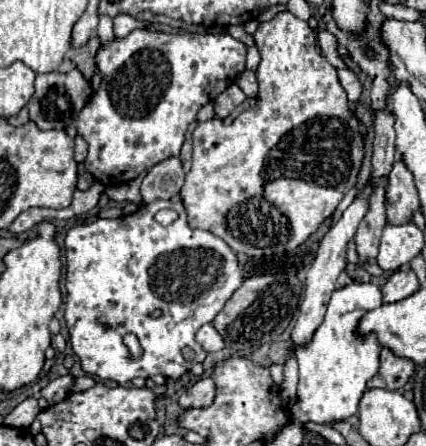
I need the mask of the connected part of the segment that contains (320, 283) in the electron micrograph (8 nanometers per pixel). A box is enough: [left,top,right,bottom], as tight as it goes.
[292,183,370,347]

